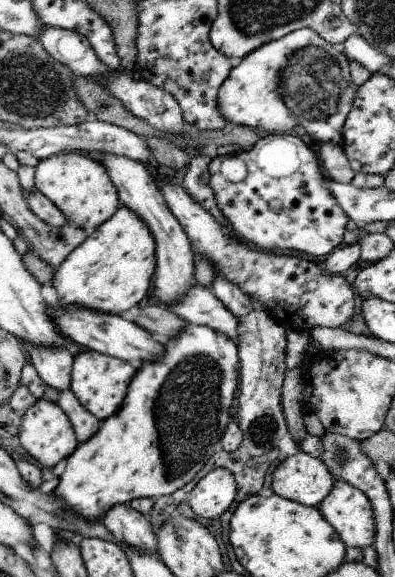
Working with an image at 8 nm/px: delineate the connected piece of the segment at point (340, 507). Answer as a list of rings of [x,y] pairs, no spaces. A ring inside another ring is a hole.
[[[336,479],[332,491],[320,503],[318,509],[324,519],[328,521],[328,524],[342,539],[346,548],[364,549],[364,547],[374,545],[377,533],[376,519],[368,497],[360,489],[354,488],[346,481]]]

